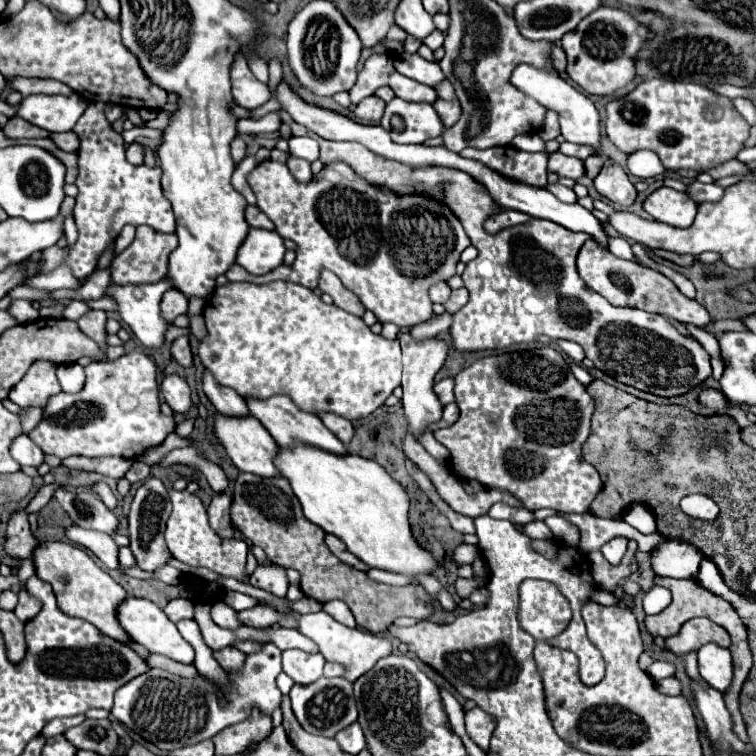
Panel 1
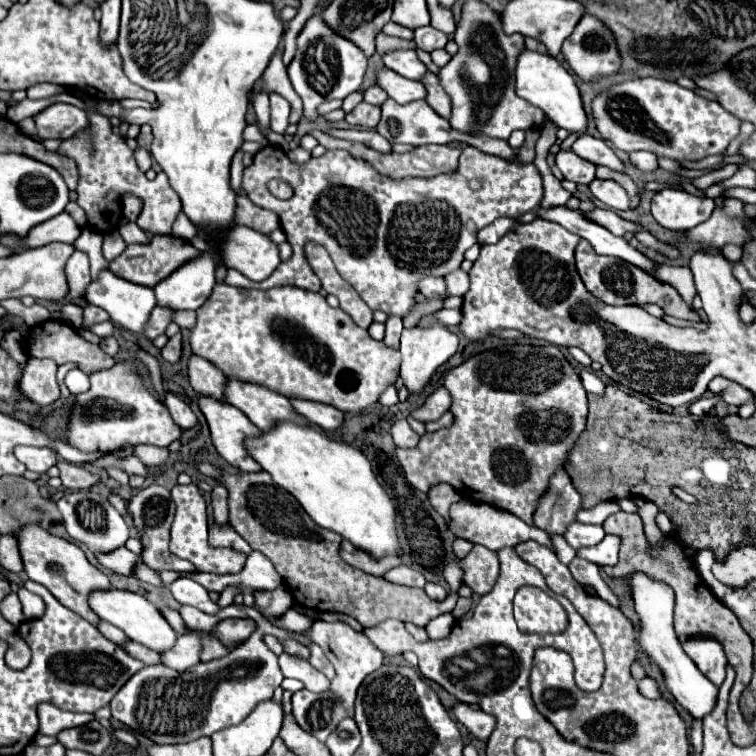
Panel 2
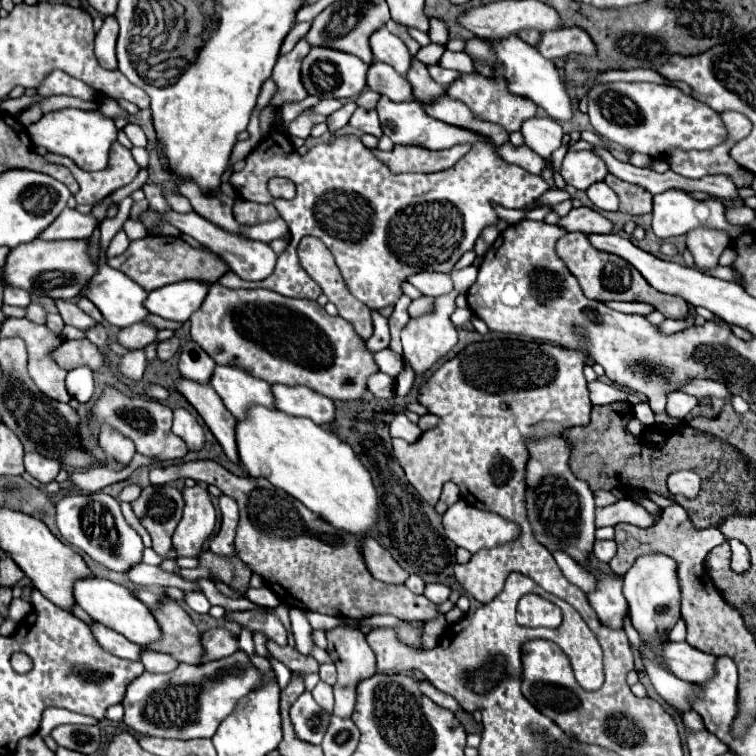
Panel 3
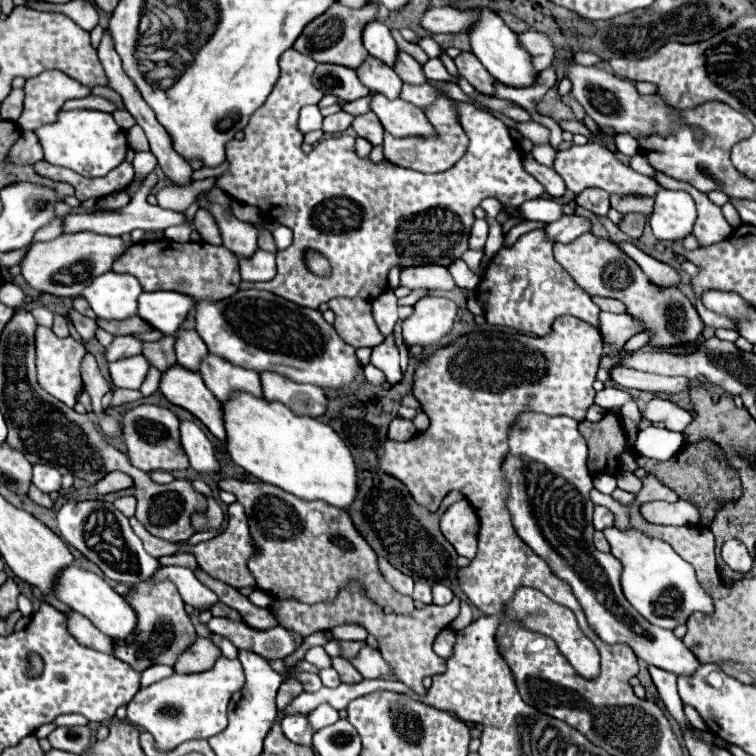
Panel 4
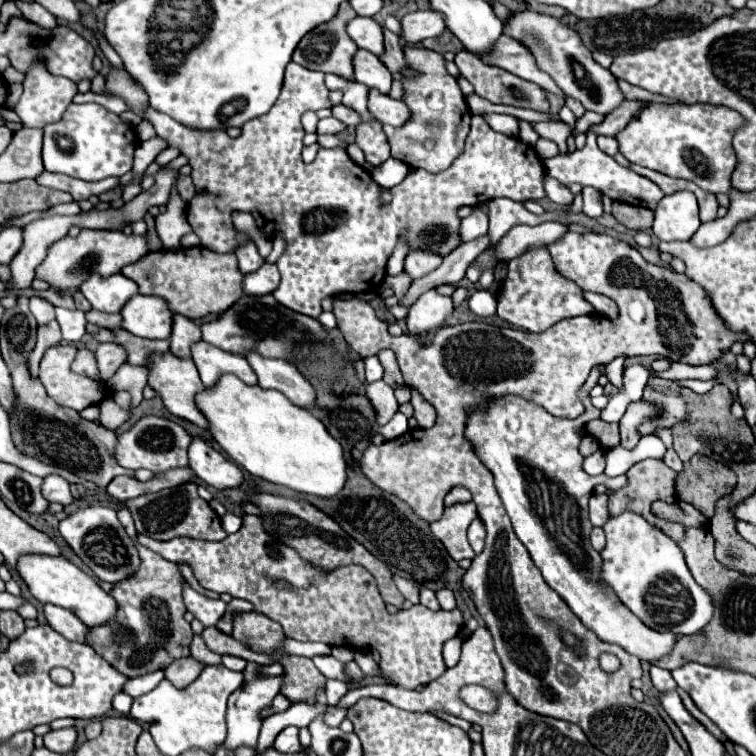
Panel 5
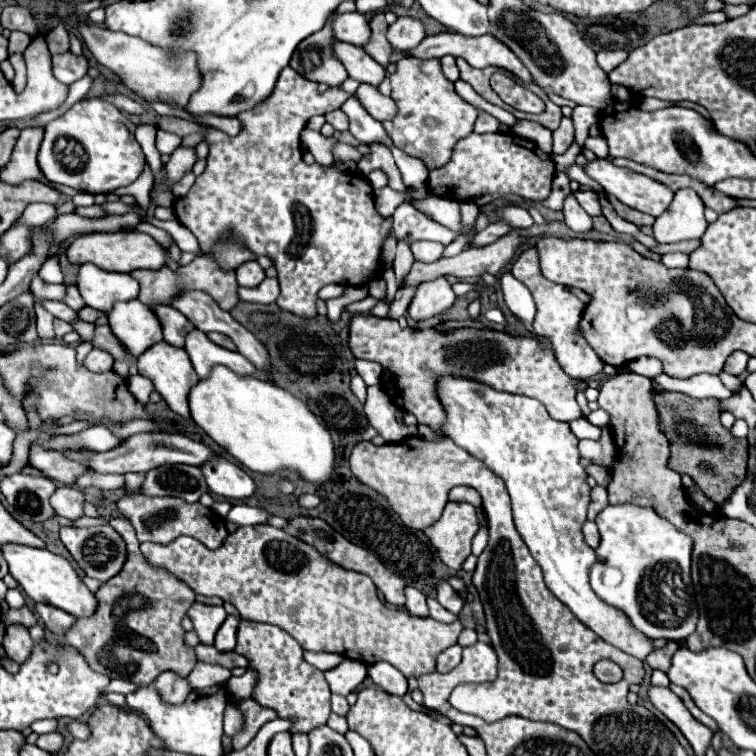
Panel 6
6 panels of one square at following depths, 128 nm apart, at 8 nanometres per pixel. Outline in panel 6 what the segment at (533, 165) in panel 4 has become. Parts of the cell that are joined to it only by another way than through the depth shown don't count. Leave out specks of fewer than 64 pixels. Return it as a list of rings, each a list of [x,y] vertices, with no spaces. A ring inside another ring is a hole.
[[[570,194],[566,200],[564,200],[564,222],[570,230],[578,232],[578,234],[588,234],[590,230],[594,230],[592,226],[592,218],[580,208],[580,204],[576,202],[574,194]]]

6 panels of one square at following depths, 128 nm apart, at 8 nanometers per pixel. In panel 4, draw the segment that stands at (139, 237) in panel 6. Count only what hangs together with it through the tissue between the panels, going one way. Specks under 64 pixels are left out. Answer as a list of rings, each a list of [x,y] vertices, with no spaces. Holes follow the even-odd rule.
[[[76,232],[76,234],[60,234],[48,242],[36,242],[30,246],[28,254],[24,256],[22,276],[26,282],[36,288],[38,292],[46,292],[60,298],[76,298],[82,290],[100,274],[110,272],[112,264],[124,256],[124,252],[132,246],[124,244],[122,238],[114,236],[100,236],[94,232]]]

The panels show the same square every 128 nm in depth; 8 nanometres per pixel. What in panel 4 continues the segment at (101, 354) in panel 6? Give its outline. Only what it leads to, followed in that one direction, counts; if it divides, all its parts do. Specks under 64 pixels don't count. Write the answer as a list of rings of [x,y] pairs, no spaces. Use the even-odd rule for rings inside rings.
[[[116,336],[114,342],[106,348],[106,360],[116,362],[122,358],[130,358],[142,352],[142,342],[134,336]]]

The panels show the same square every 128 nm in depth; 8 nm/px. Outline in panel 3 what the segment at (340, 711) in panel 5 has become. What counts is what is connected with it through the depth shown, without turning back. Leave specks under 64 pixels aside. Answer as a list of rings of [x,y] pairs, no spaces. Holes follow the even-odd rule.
[[[318,682],[318,686],[314,688],[314,700],[320,704],[320,708],[324,708],[328,714],[332,714],[334,708],[334,694],[332,694],[332,686],[328,686],[326,682]]]

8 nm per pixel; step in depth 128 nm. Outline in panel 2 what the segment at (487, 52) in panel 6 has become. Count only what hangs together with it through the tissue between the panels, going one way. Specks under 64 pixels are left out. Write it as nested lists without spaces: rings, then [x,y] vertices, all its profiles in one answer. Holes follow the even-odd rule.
[[[586,14],[580,18],[580,22],[576,24],[572,36],[568,36],[568,40],[564,40],[562,44],[562,54],[566,58],[566,62],[572,66],[572,70],[586,82],[610,76],[614,72],[618,72],[620,68],[620,54],[616,48],[616,40],[612,36],[612,32],[594,16]]]

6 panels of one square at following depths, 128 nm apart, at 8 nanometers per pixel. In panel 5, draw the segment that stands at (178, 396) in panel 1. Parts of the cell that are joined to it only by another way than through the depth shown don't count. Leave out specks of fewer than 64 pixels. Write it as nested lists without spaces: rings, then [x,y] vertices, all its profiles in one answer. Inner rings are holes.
[[[194,438],[188,450],[188,456],[190,456],[190,468],[208,486],[216,490],[242,486],[244,482],[242,470],[234,462],[226,460],[220,452],[210,448],[204,440]]]

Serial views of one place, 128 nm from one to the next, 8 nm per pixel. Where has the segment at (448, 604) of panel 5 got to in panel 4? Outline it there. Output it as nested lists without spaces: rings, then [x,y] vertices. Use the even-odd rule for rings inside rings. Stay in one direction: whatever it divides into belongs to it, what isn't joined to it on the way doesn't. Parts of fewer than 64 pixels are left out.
[[[436,584],[432,588],[432,594],[434,594],[434,604],[438,604],[438,606],[444,606],[454,598],[452,590],[448,586],[444,586],[444,584]]]

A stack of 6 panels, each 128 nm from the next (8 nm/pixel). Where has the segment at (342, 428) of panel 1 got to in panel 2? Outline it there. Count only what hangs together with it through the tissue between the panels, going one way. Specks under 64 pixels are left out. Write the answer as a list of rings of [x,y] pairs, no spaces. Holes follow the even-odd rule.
[[[290,398],[290,400],[292,400],[292,408],[296,408],[296,412],[300,412],[300,416],[304,416],[312,424],[324,428],[326,432],[334,432],[336,428],[342,426],[344,414],[338,408],[320,404],[320,402],[300,400],[300,398]]]

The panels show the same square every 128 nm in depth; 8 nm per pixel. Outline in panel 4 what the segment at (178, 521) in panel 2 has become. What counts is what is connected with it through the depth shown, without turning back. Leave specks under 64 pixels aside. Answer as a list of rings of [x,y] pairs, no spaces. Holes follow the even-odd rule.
[[[208,498],[208,510],[206,512],[200,512],[200,514],[194,514],[192,516],[192,524],[198,528],[198,530],[210,530],[220,526],[224,520],[224,512],[222,508],[218,506],[218,502],[214,498]]]

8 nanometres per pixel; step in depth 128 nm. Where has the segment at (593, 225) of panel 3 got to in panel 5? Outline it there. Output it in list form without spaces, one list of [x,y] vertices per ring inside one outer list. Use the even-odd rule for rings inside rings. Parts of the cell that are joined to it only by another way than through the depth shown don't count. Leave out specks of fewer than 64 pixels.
[[[544,222],[538,226],[514,226],[508,234],[504,234],[496,244],[494,244],[494,266],[502,260],[512,260],[520,254],[524,254],[528,248],[536,246],[548,246],[560,236],[568,232],[568,226],[558,224],[558,222]]]

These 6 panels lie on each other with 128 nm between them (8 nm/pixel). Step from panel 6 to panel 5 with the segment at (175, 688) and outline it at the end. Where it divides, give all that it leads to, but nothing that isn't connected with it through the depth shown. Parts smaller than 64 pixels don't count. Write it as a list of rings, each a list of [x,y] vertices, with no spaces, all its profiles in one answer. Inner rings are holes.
[[[192,656],[184,658],[184,660],[174,660],[166,670],[164,670],[164,678],[170,680],[176,688],[186,688],[188,684],[192,684],[200,672],[202,672],[202,664],[196,662]]]

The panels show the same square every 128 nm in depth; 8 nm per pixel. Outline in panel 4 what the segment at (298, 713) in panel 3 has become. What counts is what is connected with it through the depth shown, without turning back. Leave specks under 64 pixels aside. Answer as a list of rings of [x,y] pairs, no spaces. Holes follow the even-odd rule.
[[[302,714],[286,716],[282,720],[282,732],[290,742],[312,748],[312,728],[310,728],[306,716],[302,716]]]

